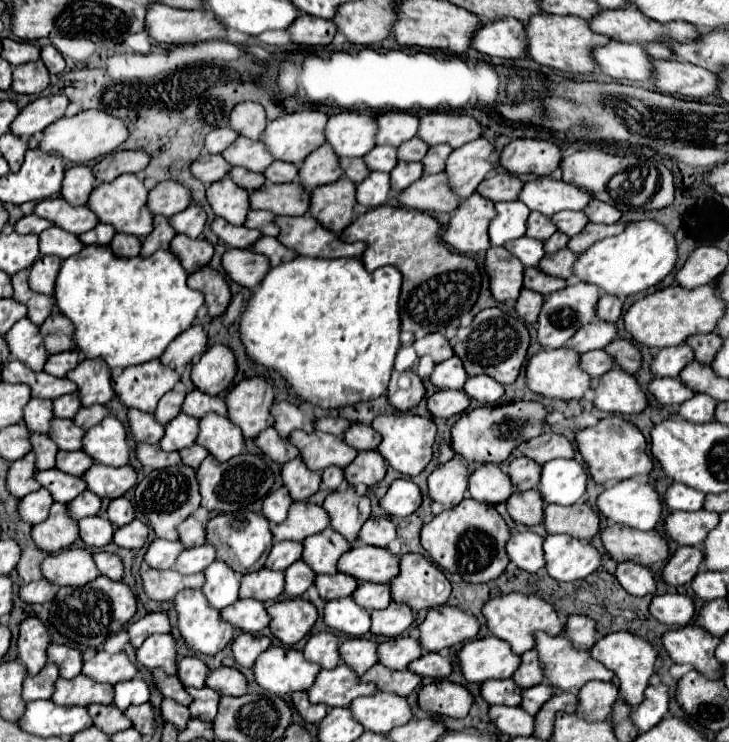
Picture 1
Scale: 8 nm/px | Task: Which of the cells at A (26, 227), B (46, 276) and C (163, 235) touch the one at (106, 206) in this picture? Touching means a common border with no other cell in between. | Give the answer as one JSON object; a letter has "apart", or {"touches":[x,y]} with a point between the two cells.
{"A":"apart","B":"apart","C":{"touches":[152,229]}}

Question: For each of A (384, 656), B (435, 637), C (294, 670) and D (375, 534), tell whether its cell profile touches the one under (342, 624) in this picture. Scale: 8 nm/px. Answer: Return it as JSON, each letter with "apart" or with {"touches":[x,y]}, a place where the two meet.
{"A":"apart","B":"apart","C":"apart","D":"apart"}

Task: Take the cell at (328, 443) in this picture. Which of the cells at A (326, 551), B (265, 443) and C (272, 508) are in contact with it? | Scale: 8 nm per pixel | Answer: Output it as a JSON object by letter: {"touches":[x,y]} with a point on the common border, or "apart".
{"A":"apart","B":{"touches":[296,446]},"C":"apart"}

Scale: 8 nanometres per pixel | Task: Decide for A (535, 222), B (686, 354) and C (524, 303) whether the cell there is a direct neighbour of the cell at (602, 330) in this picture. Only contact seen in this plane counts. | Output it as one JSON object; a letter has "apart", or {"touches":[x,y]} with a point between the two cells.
{"A":"apart","B":"apart","C":"apart"}

